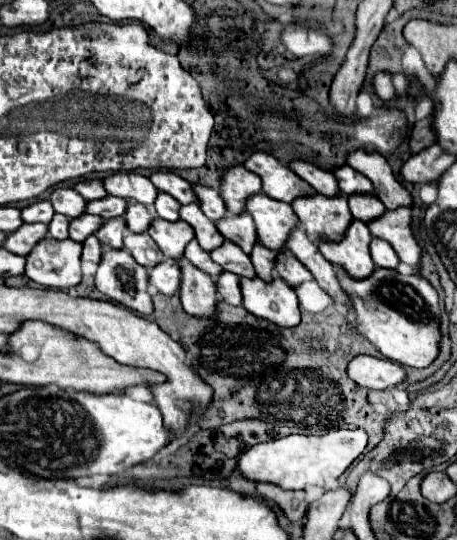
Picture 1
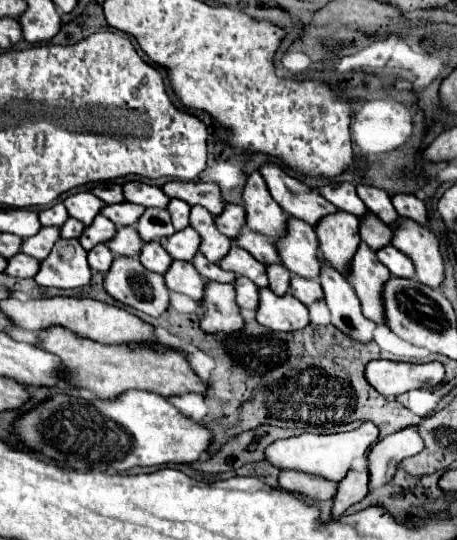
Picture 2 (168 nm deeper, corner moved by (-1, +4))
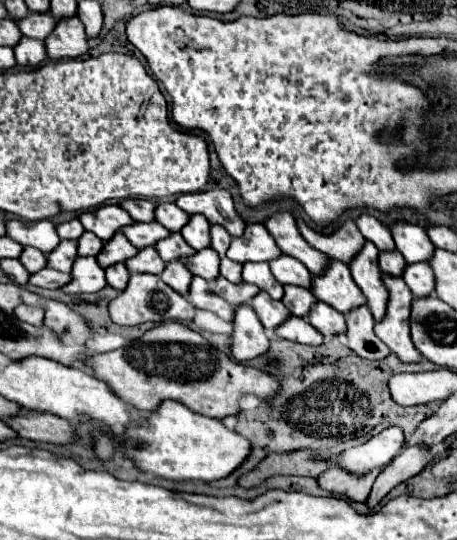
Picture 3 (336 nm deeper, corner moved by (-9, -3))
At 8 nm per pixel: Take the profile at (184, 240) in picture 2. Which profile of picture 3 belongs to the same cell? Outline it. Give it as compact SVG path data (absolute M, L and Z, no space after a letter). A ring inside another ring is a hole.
M202 249L192 257L182 259L186 267L190 267L190 271L198 277L204 277L206 281L214 281L220 271L218 271L218 253L214 249Z

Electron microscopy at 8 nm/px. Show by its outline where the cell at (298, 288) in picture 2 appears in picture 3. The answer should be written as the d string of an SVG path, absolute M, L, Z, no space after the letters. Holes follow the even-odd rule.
M316 303L308 315L308 321L312 327L316 327L322 335L340 335L346 333L346 319L344 313L336 311L328 303Z

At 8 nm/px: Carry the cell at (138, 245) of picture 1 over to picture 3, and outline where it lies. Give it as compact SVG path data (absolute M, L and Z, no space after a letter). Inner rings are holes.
M172 261L172 263L166 265L166 269L164 269L164 273L162 273L160 277L162 277L170 287L174 287L174 291L178 291L180 295L186 295L186 291L190 291L190 279L192 279L194 275L190 275L190 271L188 271L188 267L186 267L184 263Z

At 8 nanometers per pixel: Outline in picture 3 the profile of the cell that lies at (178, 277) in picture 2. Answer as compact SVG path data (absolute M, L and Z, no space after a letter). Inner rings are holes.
M202 277L192 279L188 301L196 309L212 311L212 313L216 313L220 319L224 319L228 323L234 319L234 307L230 307L230 303L226 303L222 297L214 295L214 291L210 291L210 283L206 279L202 279Z

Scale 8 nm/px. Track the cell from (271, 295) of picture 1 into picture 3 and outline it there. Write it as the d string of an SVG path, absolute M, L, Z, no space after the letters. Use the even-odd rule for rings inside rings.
M288 317L280 327L276 327L276 333L282 337L282 339L288 339L288 341L296 341L296 343L302 343L302 345L322 345L324 337L322 333L318 333L306 319L300 319L300 317Z

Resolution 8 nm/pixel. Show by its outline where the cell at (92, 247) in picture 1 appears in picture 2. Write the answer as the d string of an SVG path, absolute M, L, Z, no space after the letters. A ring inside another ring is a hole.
M98 244L98 248L92 248L88 252L88 264L100 272L108 272L110 264L112 264L112 252L108 250L106 244Z

